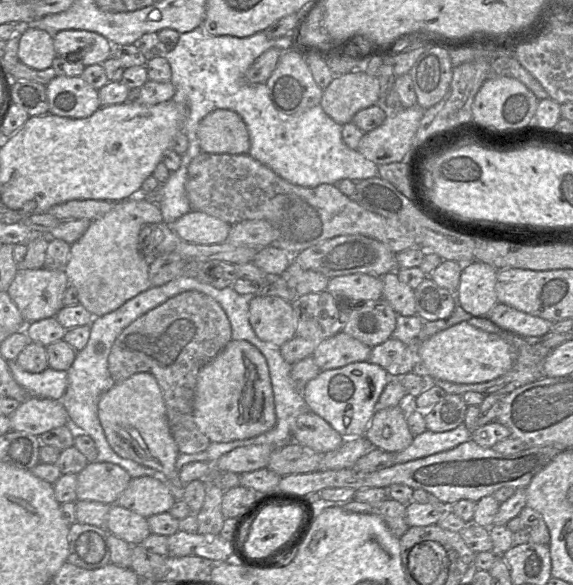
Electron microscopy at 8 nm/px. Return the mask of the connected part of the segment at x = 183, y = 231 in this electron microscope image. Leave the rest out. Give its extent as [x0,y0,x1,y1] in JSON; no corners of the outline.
[173,211,231,244]

